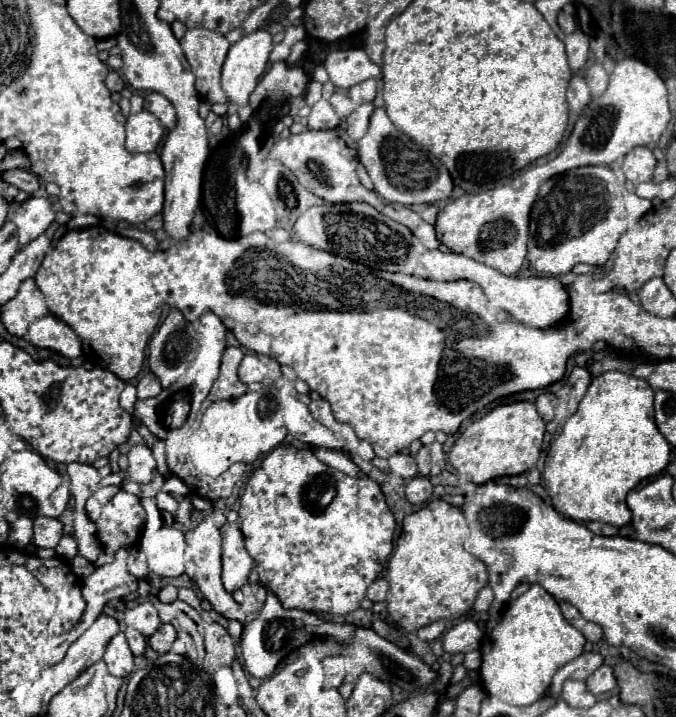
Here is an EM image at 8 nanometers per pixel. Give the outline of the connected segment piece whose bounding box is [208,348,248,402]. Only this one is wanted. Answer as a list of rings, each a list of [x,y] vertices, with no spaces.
[[[226,348],[222,362],[220,362],[220,374],[208,394],[208,402],[216,400],[234,400],[248,392],[248,386],[238,378],[238,366],[244,358],[244,352],[240,348]]]

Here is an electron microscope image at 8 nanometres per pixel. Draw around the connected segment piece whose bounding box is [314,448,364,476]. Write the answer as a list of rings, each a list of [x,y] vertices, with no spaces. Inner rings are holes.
[[[314,448],[314,454],[316,454],[316,458],[318,458],[320,462],[328,464],[330,468],[336,468],[336,470],[340,470],[340,472],[344,472],[344,474],[350,474],[350,476],[364,476],[362,470],[360,470],[346,454],[338,452],[338,450]]]

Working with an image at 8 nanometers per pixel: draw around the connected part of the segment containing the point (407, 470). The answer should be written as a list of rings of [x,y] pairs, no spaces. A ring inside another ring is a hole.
[[[398,452],[398,454],[390,456],[388,458],[388,466],[400,478],[412,478],[412,476],[418,474],[416,460],[410,454],[404,454],[404,452]]]

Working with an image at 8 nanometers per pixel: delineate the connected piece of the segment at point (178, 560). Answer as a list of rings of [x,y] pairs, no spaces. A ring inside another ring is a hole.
[[[162,526],[152,536],[144,532],[140,546],[148,558],[150,572],[164,576],[164,578],[174,578],[174,576],[184,574],[184,566],[186,566],[184,532],[176,530],[174,526]]]

